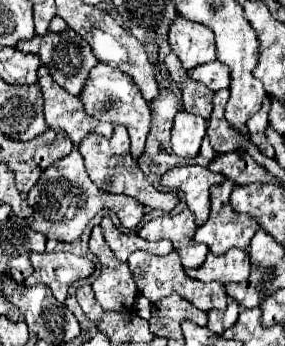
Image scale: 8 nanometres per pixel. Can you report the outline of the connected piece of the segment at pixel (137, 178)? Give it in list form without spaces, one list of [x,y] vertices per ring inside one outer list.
[[[114,126],[114,136],[108,140],[100,134],[88,134],[80,146],[78,146],[80,154],[84,156],[84,164],[86,164],[86,172],[90,176],[90,180],[102,188],[104,192],[110,194],[124,194],[124,196],[132,196],[134,200],[138,200],[140,204],[152,208],[152,210],[162,210],[162,212],[172,212],[178,204],[178,196],[174,192],[160,192],[156,190],[144,176],[144,172],[140,170],[138,162],[130,156],[130,138],[128,138],[128,130],[124,126]]]

